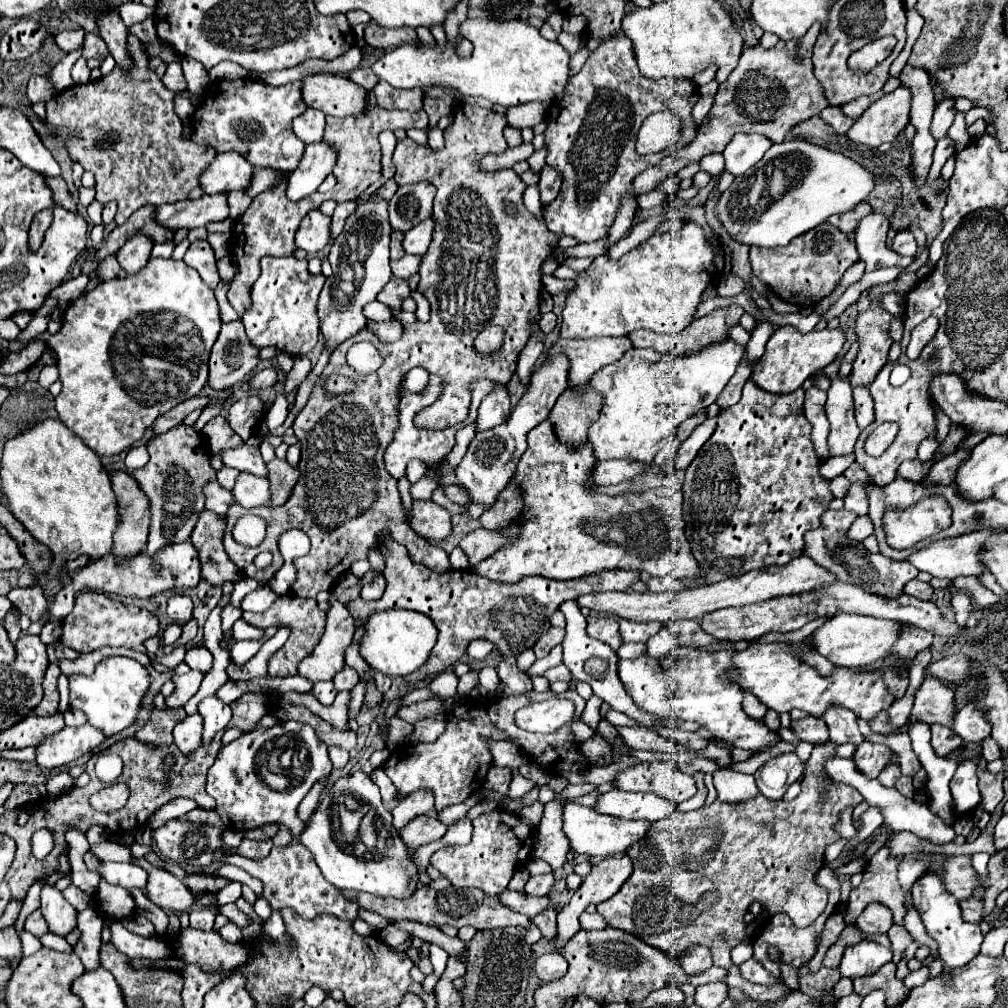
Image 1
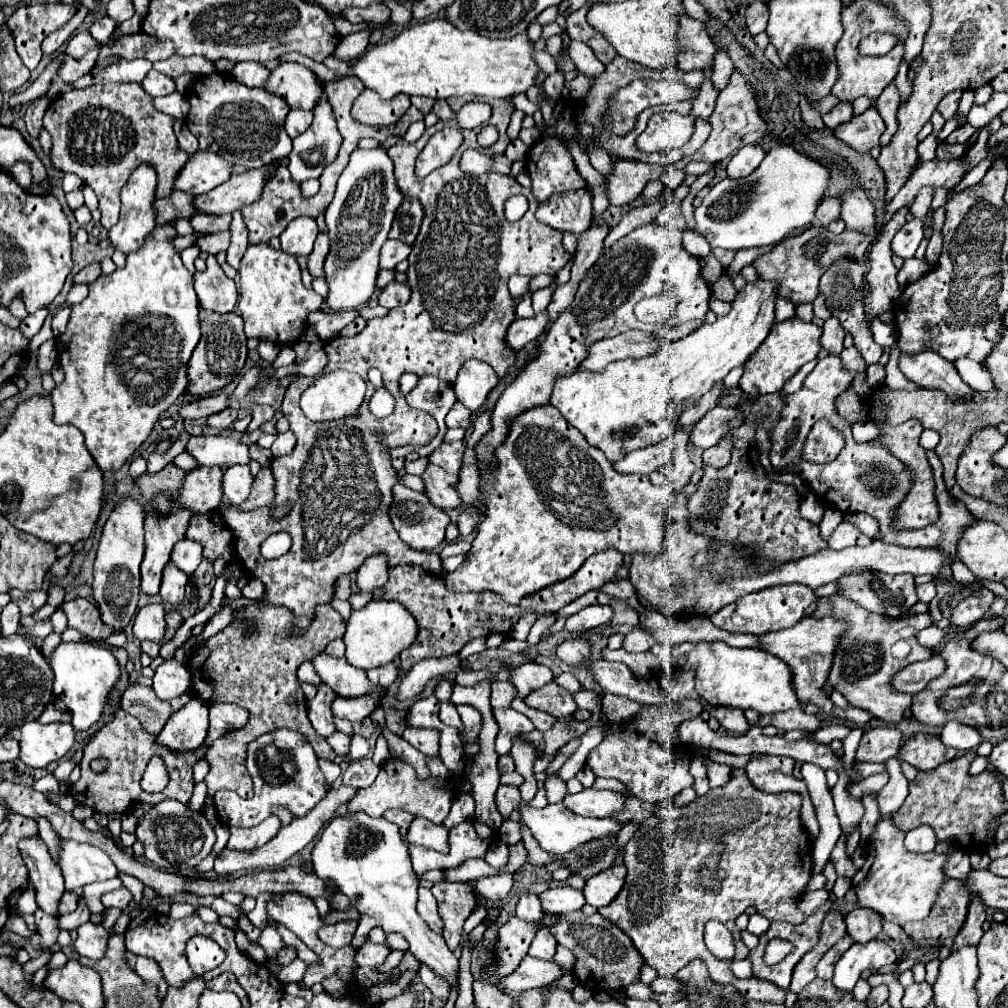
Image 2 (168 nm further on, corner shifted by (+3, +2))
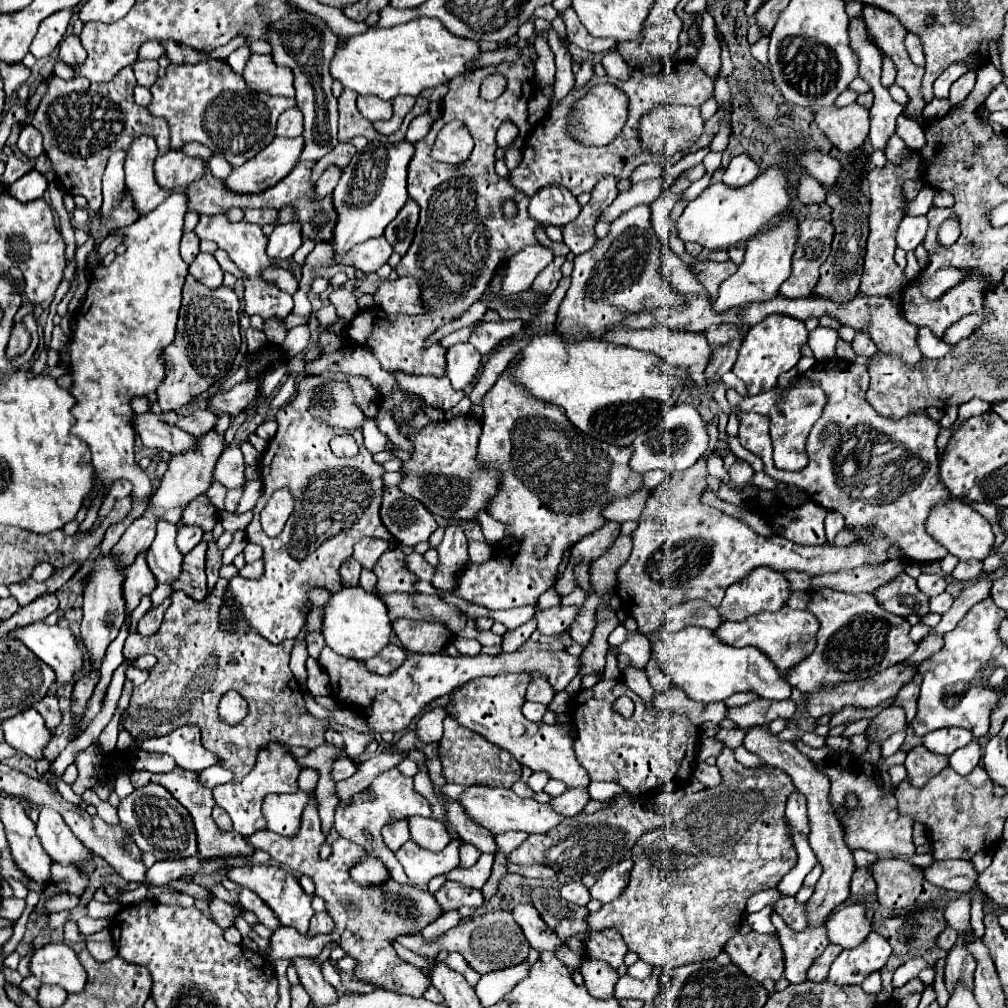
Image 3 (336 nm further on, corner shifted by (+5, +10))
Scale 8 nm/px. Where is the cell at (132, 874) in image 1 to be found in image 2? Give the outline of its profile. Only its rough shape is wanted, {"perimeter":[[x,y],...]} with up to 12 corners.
{"perimeter":[[63,840],[65,888],[119,876],[101,848]]}

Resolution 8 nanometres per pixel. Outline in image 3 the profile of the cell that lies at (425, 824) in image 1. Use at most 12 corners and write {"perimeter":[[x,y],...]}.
{"perimeter":[[409,818],[411,840],[431,852],[451,842],[435,818]]}

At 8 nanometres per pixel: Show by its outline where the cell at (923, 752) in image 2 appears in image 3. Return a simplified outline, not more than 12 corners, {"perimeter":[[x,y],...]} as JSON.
{"perimeter":[[909,750],[907,780],[921,788],[947,766],[947,756]]}

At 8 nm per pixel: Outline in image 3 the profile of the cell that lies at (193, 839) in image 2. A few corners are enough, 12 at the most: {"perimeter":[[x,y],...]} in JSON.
{"perimeter":[[163,786],[119,802],[119,826],[157,860],[197,854],[189,812]]}

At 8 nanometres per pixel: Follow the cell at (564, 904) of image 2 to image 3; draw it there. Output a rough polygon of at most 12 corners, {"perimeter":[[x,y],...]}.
{"perimeter":[[569,882],[561,896],[579,906],[587,906],[591,896],[581,882]]}

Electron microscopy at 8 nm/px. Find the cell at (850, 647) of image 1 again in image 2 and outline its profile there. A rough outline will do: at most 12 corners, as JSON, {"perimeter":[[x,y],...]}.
{"perimeter":[[807,616],[761,636],[793,670],[799,700],[835,718],[827,690],[847,622]]}

